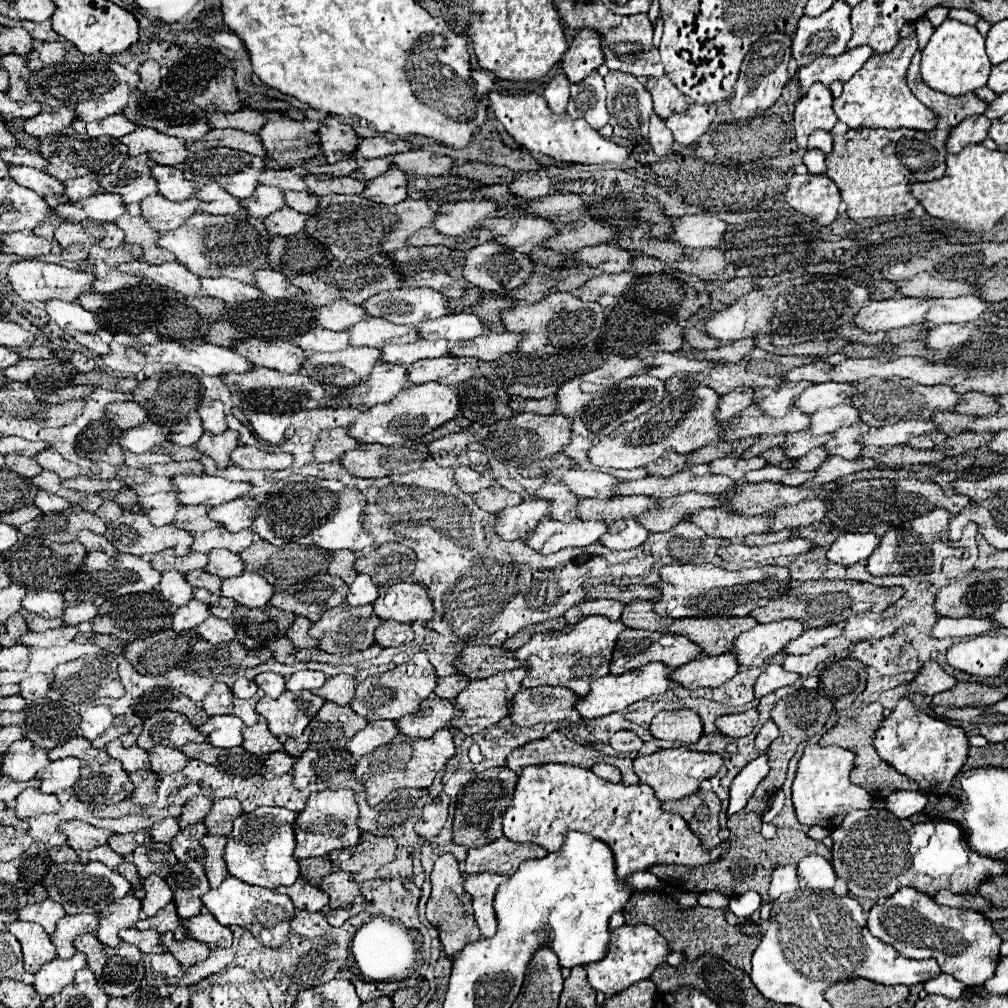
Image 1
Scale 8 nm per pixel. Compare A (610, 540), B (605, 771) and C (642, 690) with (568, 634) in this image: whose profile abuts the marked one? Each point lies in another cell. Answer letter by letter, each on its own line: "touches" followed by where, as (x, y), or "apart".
A: apart
B: apart
C: touches (590, 684)

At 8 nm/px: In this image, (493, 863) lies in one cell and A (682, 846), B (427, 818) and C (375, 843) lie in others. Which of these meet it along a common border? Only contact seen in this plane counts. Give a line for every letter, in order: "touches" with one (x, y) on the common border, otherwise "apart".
A: touches (526, 842)
B: apart
C: apart

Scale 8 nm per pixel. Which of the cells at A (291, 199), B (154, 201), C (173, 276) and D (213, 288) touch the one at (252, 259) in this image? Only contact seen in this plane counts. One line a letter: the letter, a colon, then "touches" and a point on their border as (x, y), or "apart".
A: apart
B: touches (180, 224)
C: touches (186, 268)
D: touches (227, 277)

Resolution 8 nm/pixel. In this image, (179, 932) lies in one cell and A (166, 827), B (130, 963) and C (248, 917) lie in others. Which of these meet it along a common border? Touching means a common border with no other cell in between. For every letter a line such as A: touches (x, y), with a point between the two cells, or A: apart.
A: apart
B: apart
C: apart

